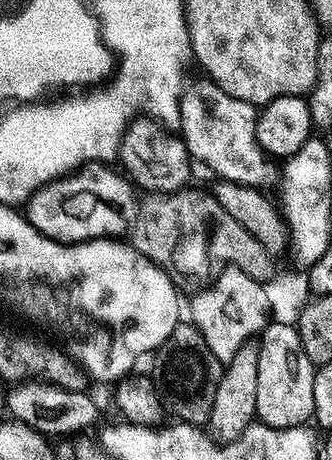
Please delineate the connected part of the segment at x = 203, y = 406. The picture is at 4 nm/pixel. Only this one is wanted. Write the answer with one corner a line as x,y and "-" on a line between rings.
180,322
168,334
168,338
153,353
154,372
152,379
158,396
162,399
162,407
170,412
175,421
183,424
209,425
212,414
212,402
216,402
216,386
220,386
220,378
224,371
224,361
216,358
212,350
208,350
208,342
204,342
204,334
195,328
193,323

